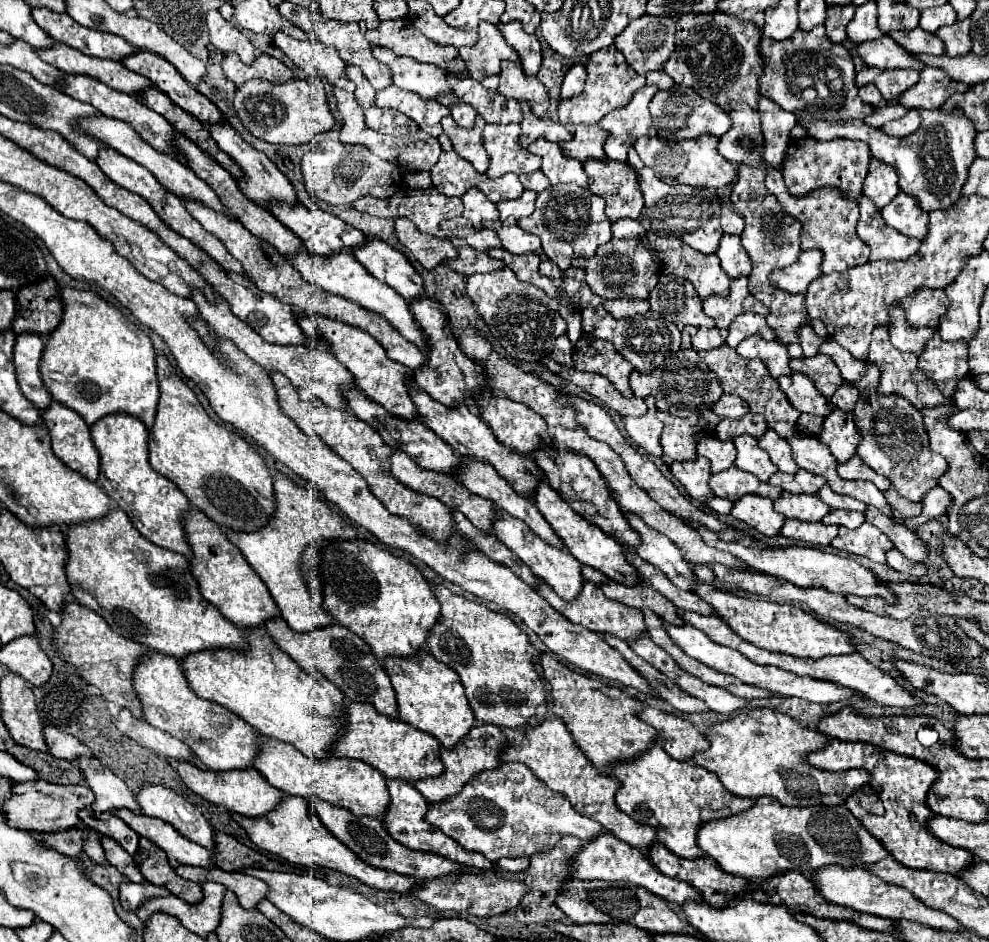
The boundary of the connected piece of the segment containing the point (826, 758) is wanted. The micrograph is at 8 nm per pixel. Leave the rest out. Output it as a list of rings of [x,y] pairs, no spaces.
[[[833,739],[829,747],[813,753],[809,757],[813,767],[829,769],[829,771],[847,771],[847,769],[867,769],[873,775],[873,781],[861,789],[857,789],[847,799],[847,809],[881,841],[881,845],[903,865],[913,869],[933,869],[951,875],[959,875],[969,869],[973,861],[973,853],[967,849],[951,847],[939,841],[929,829],[927,821],[935,815],[927,807],[927,791],[937,781],[937,769],[927,765],[925,761],[903,757],[893,751],[885,751],[881,747],[873,747],[869,743],[845,743]]]

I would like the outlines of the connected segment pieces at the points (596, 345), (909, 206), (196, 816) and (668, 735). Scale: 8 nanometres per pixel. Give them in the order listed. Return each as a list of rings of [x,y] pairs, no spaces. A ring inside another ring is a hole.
[[[583,333],[573,347],[573,355],[575,369],[599,373],[607,377],[625,397],[633,397],[629,387],[629,373],[633,371],[633,365],[629,365],[629,361],[625,361],[625,357],[613,349],[611,341]]]
[[[899,191],[897,197],[889,205],[885,205],[881,215],[889,227],[907,237],[925,239],[925,235],[929,233],[929,213],[923,211],[921,205],[917,205],[915,197],[909,197],[903,191]]]
[[[161,785],[145,787],[137,793],[137,801],[145,815],[169,823],[183,837],[199,843],[205,849],[215,851],[215,833],[209,821],[175,791]]]
[[[645,707],[639,717],[649,723],[651,727],[657,729],[661,741],[663,741],[663,749],[677,761],[689,761],[695,753],[709,749],[709,741],[703,733],[699,733],[693,723],[663,713],[659,709],[653,707]]]

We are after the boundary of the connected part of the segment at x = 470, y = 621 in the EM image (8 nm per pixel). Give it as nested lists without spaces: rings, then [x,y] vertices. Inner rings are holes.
[[[443,585],[433,591],[441,603],[441,615],[429,635],[427,647],[437,661],[461,677],[477,723],[493,723],[507,729],[527,727],[535,715],[535,707],[547,699],[547,693],[543,693],[545,681],[535,669],[535,659],[527,653],[529,637],[503,613],[453,595]],[[535,689],[541,689],[537,691],[539,695],[535,695]]]

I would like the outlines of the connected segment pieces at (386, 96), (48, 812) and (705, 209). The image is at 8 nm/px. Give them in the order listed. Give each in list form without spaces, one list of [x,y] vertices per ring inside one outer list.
[[[389,85],[381,91],[377,91],[375,103],[379,107],[395,107],[407,117],[411,117],[423,131],[437,137],[441,133],[441,119],[449,115],[449,109],[435,99],[423,99],[417,97],[417,93],[409,93],[403,89],[397,89],[395,85]]]
[[[39,779],[33,785],[13,785],[13,797],[9,801],[9,809],[5,809],[5,817],[9,817],[9,825],[17,825],[17,829],[33,829],[33,831],[67,831],[81,823],[77,811],[93,805],[95,795],[87,785],[55,785]]]
[[[649,167],[639,169],[637,175],[639,175],[639,185],[645,197],[645,207],[639,217],[641,225],[645,225],[647,231],[657,233],[659,237],[677,237],[701,253],[715,253],[719,239],[723,235],[719,225],[717,195],[705,187],[667,185]]]

